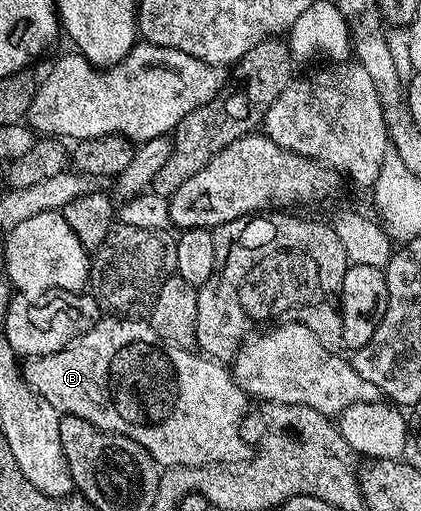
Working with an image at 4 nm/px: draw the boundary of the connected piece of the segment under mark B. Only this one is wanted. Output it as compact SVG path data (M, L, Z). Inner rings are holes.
M107 315L100 320L98 325L93 326L85 335L81 335L69 347L57 351L53 355L36 357L28 360L22 366L23 380L41 394L46 401L56 409L60 415L69 417L80 417L89 423L93 423L98 429L105 433L120 433L129 439L136 441L141 447L149 451L149 455L160 467L170 467L173 465L184 465L185 467L197 467L198 465L229 465L242 462L243 457L243 416L247 413L249 398L243 392L243 388L236 383L232 377L230 368L226 364L220 363L206 355L198 355L190 349L182 349L176 345L166 345L159 338L157 331L143 319L124 319L119 315Z

